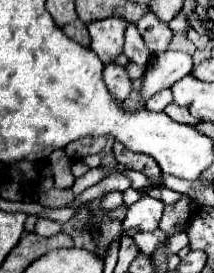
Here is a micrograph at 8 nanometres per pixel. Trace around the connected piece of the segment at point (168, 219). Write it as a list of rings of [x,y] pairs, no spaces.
[[[182,194],[181,198],[176,203],[165,206],[159,228],[168,232],[168,238],[177,233],[175,225],[180,222],[180,219],[190,216],[192,204],[192,199]]]

